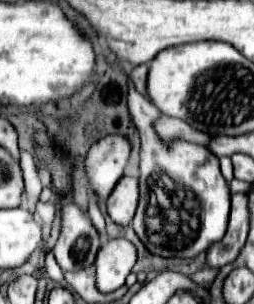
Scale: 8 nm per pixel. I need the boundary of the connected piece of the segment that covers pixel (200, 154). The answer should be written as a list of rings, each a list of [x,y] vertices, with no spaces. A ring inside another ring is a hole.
[[[129,77],[129,111],[133,115],[133,121],[139,129],[141,135],[141,177],[139,177],[139,189],[141,189],[141,199],[139,199],[139,207],[133,219],[133,229],[139,235],[139,239],[143,241],[143,245],[153,253],[153,255],[161,255],[161,257],[197,257],[199,253],[207,251],[213,243],[221,241],[227,229],[227,219],[229,219],[229,185],[223,179],[221,171],[219,171],[219,159],[203,145],[195,145],[183,139],[175,139],[169,147],[161,145],[161,139],[157,137],[157,133],[153,131],[153,121],[159,117],[159,111],[135,89],[133,79]],[[161,175],[167,175],[173,183],[175,189],[185,189],[183,197],[171,197],[171,191],[161,189]]]

